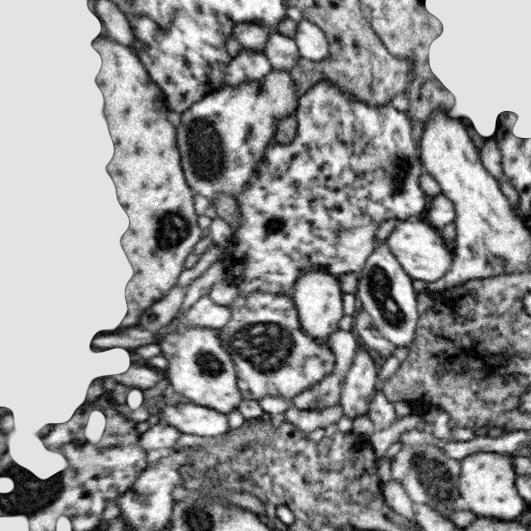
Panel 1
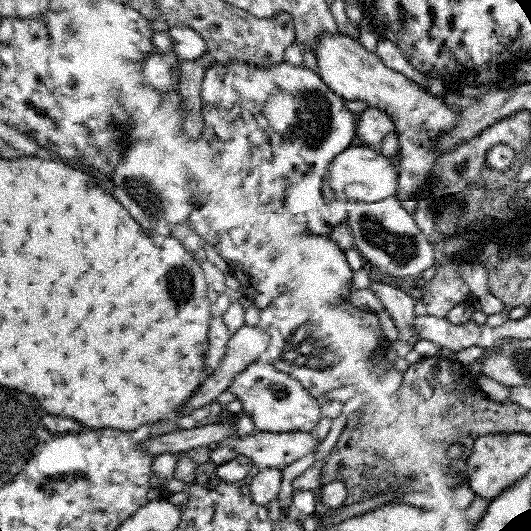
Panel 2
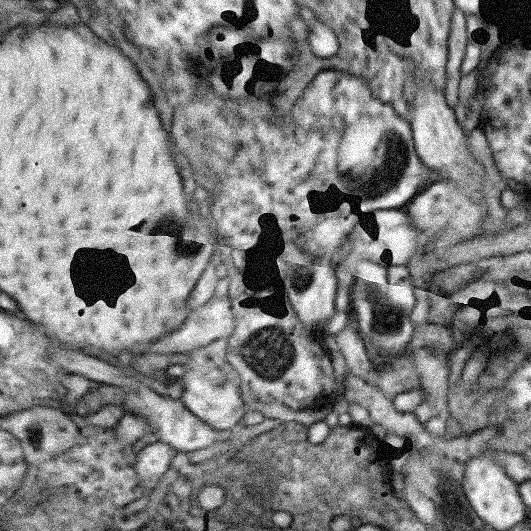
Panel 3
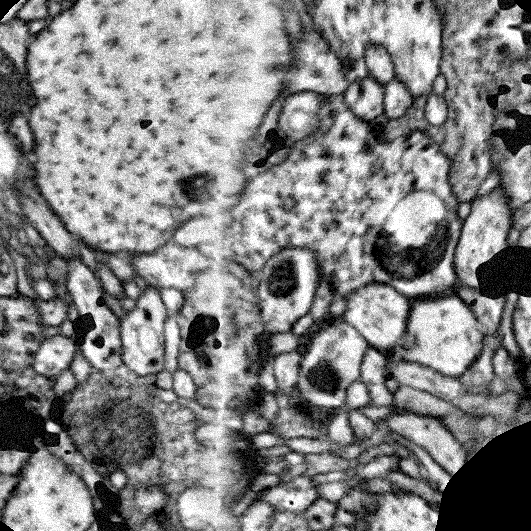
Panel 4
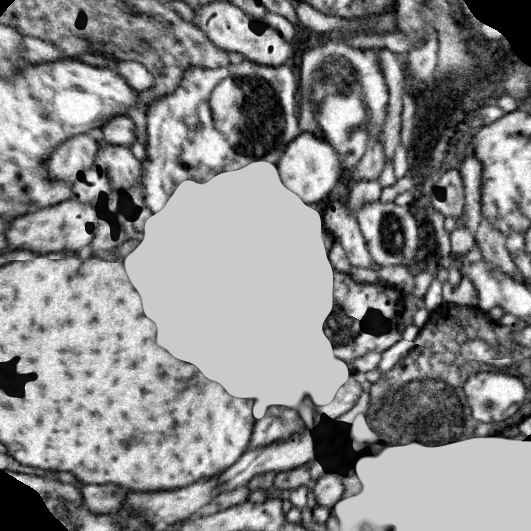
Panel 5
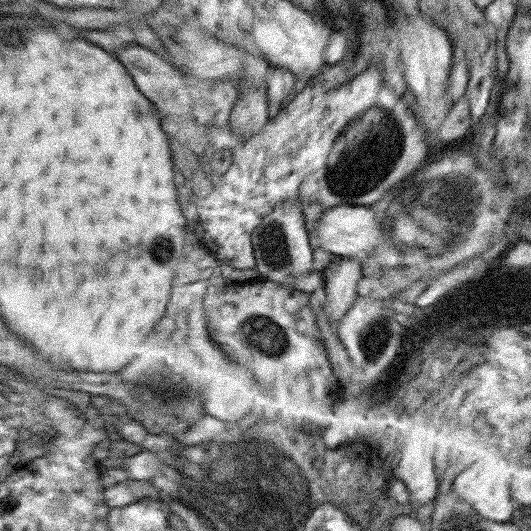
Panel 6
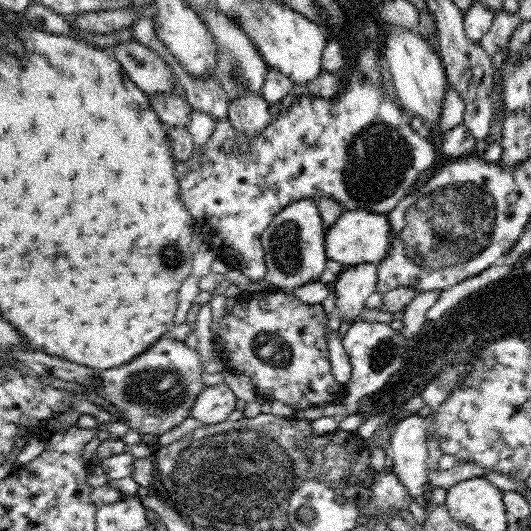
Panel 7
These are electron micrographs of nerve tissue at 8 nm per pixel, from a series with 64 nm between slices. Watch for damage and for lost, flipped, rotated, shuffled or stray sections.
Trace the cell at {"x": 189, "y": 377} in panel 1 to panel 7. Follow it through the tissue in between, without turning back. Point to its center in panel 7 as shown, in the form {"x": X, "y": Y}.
{"x": 216, "y": 405}

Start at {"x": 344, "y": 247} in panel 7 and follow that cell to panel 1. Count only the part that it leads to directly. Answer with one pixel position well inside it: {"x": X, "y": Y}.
{"x": 423, "y": 254}

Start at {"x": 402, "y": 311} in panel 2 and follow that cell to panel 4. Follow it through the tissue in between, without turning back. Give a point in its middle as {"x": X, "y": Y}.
{"x": 287, "y": 365}

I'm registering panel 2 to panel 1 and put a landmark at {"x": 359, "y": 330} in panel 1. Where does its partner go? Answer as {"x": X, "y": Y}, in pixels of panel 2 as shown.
{"x": 377, "y": 281}

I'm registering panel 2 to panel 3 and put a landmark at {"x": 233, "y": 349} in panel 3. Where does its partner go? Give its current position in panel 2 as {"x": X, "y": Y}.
{"x": 278, "y": 359}

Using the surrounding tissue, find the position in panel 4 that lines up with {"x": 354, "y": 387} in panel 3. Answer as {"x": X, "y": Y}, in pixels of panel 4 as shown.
{"x": 265, "y": 406}

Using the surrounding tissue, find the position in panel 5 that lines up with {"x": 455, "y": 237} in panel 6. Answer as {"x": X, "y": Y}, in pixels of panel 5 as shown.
{"x": 365, "y": 96}

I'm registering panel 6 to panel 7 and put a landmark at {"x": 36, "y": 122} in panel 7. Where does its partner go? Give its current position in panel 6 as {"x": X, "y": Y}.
{"x": 28, "y": 107}

